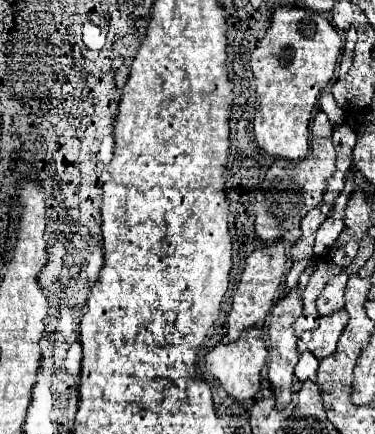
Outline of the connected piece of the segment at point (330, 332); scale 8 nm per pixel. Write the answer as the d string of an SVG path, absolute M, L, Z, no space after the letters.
M345 309L335 311L331 315L325 315L325 317L319 317L319 327L313 331L301 333L301 339L305 341L307 349L317 359L325 359L333 353L333 349L341 337L341 331L345 329L347 319L349 319L349 315Z

